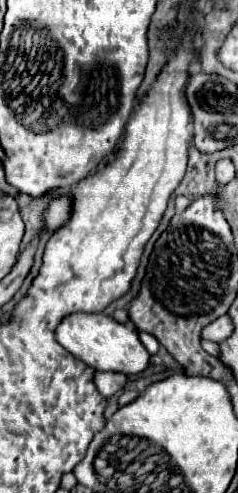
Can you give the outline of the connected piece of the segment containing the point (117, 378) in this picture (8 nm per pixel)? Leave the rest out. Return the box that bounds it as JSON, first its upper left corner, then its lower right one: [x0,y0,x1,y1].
[95,371,127,397]

